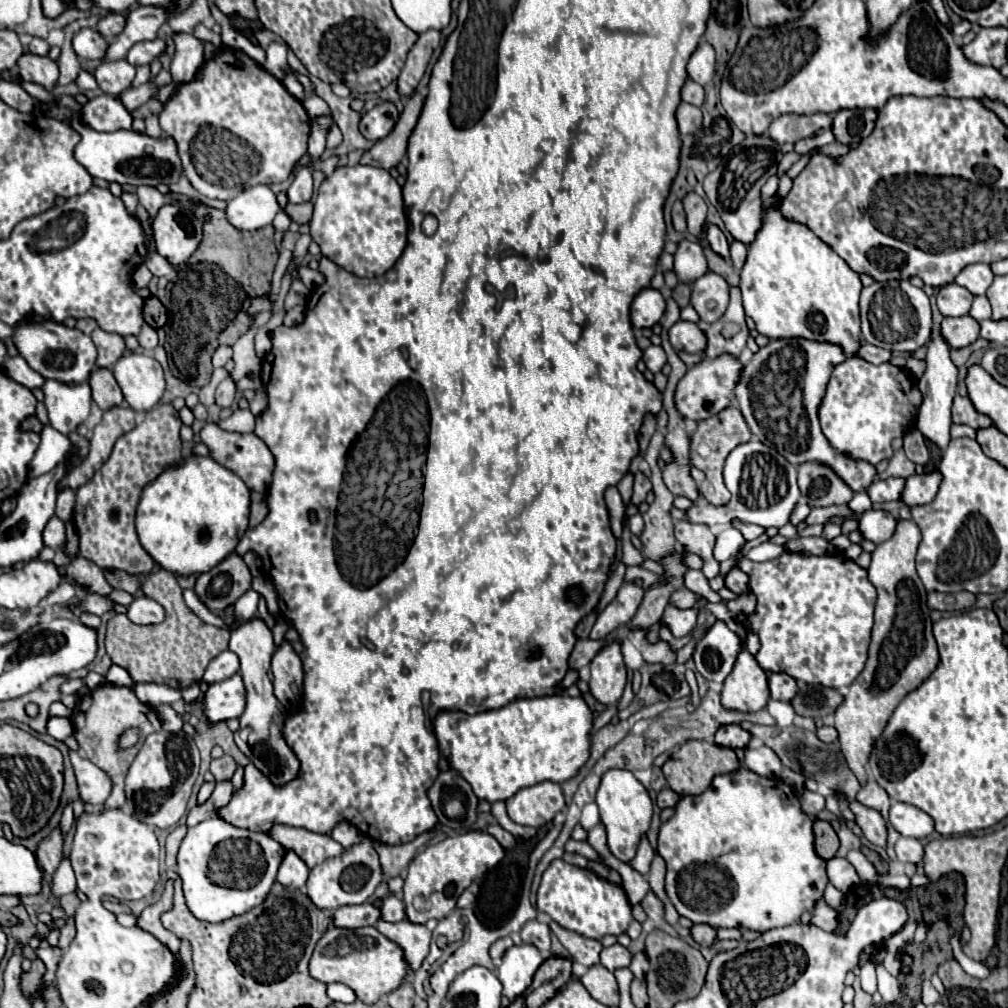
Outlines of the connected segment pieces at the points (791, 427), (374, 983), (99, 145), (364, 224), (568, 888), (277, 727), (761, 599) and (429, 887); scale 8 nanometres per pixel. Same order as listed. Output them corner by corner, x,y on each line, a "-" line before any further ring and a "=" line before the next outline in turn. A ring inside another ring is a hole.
775,339
767,347
761,347
753,359
745,365
741,381
735,387
735,399
739,399
741,413
751,429
753,435
759,437
761,443
775,447
787,461
791,463
807,463
807,461
819,461
823,465
829,465
853,491
865,491
873,477
875,467
867,461
853,461
843,453
837,453
825,435
821,433
819,419
817,419
817,407
821,403
821,397
825,395
825,387
829,381
831,371
835,365
845,361
847,355
843,349
835,343
819,343
811,339
-
767,375
795,375
799,377
801,397
799,397
799,409
793,409
789,413
783,411
783,407
789,403
777,403
777,397
771,401
767,399
=
331,925
325,935
315,945
313,957
309,961
309,973
321,983
345,983
351,987
363,1003
375,1003
381,995
387,995
403,983
409,971
401,949
377,931
377,927
361,929
341,929
=
87,125
79,127
81,141
75,147
75,159
87,169
91,177
105,179
119,185
169,185
179,179
181,163
173,139
153,139
135,131
99,133
=
367,165
339,167
333,171
331,177
323,181
315,199
315,213
309,225
313,241
321,247
321,255
357,277
379,277
387,273
401,257
407,243
407,219
403,211
399,183
389,175
389,171
=
563,859
551,861
541,877
541,887
537,889
537,911
547,913
563,929
575,931
587,939
603,939
605,935
619,937
627,933
633,921
631,903
621,885
613,885
607,879
595,875
591,869
581,869
=
253,617
249,623
237,627
231,633
229,649
241,661
239,675
243,677
245,689
247,689
247,707
239,719
241,727
235,733
235,743
247,755
247,759
255,763
255,767
263,771
267,779
271,779
271,783
275,783
277,787
283,787
299,775
299,759
287,745
287,741
283,739
283,723
287,719
287,711
273,695
273,683
269,681
269,675
267,675
267,671
271,669
271,655
275,653
273,635
259,617
=
783,553
781,557
765,563
753,563
745,559
745,573
749,575
749,589
757,597
757,609
747,617
747,627
759,635
761,649
757,663
767,673
787,673
795,681
819,683
823,687
849,687
861,673
873,627
875,587
867,579
867,571
845,555
815,557
=
465,833
449,837
437,845
429,845
411,865
403,887
405,913
411,923
427,923
429,919
445,919
457,905
459,895
477,875
487,873
503,859
503,847
489,833

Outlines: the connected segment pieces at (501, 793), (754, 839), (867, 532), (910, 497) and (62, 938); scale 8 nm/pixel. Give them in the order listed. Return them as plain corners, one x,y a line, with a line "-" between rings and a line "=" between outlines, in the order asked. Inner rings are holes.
551,695
515,699
505,707
477,715
441,711
435,717
433,731
449,767
467,779
479,799
495,803
543,781
563,783
575,777
589,757
591,723
593,713
583,697
=
739,767
733,773
725,773
725,775
717,775
709,789
701,795
685,795
681,797
681,801
675,805
675,813
673,817
661,825
659,831
659,845
657,845
659,855
665,859
667,863
667,875
665,875
665,891
671,899
671,903
675,905
675,909
679,911
679,915
691,919
693,923
707,923
713,927
737,927
737,929
753,929
753,931
769,931
775,927
785,927
795,923
803,911
811,911
815,901
823,897
825,885
829,883
827,873
825,873
825,861
821,857
817,857
815,849
813,849
813,821
809,819
809,815
803,813
801,803
797,793
783,783
779,777
761,777
757,773
753,773
747,767
=
869,509
859,517
859,531
861,531
863,539
873,541
875,545
889,539
895,531
895,525
897,525
897,519
885,511
=
939,469
923,473
923,475
911,475
905,483
905,489
901,493
901,499
909,505
925,505
931,503
931,499
937,495
939,491
939,483
943,481
943,475
=
69,917
67,925
61,927
59,931
59,949
67,949
73,937
75,937
75,925
73,925
73,917

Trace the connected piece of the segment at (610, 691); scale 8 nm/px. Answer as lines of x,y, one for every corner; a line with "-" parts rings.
611,643
599,651
599,655
591,661
591,679
589,689
591,695
603,703
613,705
621,699
627,675
623,665
623,655
619,643

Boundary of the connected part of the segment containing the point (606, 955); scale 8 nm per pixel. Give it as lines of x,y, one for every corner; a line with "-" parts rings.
619,943
611,945
611,947
605,947
601,951
601,965
607,967
609,971
617,971
621,967
629,967
631,965
631,953
621,947

